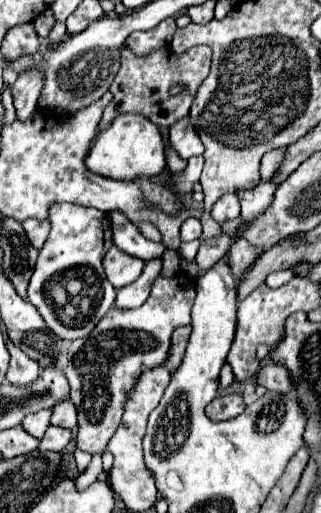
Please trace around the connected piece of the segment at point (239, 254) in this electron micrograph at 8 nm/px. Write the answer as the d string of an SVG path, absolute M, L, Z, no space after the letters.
M236 241L230 247L230 251L228 251L228 255L230 255L230 267L232 267L234 277L242 275L244 269L254 263L254 259L258 257L258 253L260 251L256 247L250 247L248 241Z

